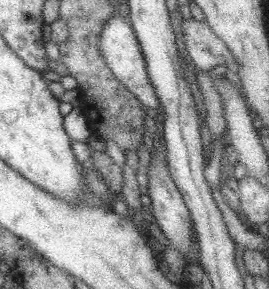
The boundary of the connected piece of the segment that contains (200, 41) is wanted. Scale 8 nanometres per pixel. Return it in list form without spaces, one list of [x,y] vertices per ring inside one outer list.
[[[192,17],[182,20],[181,32],[186,53],[196,69],[208,72],[212,67],[219,66],[234,74],[238,73],[240,67],[230,49],[218,39],[205,21],[196,21]]]

